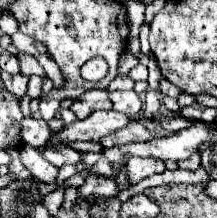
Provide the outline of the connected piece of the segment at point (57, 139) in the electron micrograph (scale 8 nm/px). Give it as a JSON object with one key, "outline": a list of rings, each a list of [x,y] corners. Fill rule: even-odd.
{"outline":[[[95,111],[93,115],[89,115],[83,121],[75,121],[67,127],[63,127],[59,133],[55,133],[47,147],[55,147],[55,145],[67,145],[73,141],[93,141],[99,143],[103,137],[107,137],[109,133],[123,129],[129,123],[129,117],[117,111]]]}

